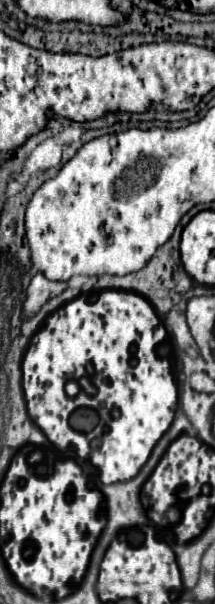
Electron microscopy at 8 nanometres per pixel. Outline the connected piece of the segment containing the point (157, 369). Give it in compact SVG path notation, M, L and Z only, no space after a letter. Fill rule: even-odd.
M94 290L94 292L86 292L80 294L78 298L66 302L64 306L60 306L58 310L54 310L46 320L44 324L40 326L40 330L32 336L32 342L24 354L24 360L22 360L22 388L24 388L24 396L26 396L26 404L28 404L28 414L30 418L36 422L36 426L46 434L46 438L62 452L70 452L82 460L88 460L90 464L94 464L100 472L100 480L102 484L114 484L114 482L124 482L124 480L130 480L134 478L140 468L146 464L152 448L156 446L156 442L162 438L162 434L170 428L172 424L172 418L174 418L174 412L176 412L176 406L178 402L178 390L174 376L174 361L172 359L172 342L168 340L168 334L162 326L162 322L158 320L154 308L148 304L146 298L142 298L140 294L136 292L126 292L126 290ZM80 378L88 378L92 382L92 386L96 388L96 394L94 396L88 396L84 390L80 390L76 396L68 396L64 392L64 384L68 380L80 380ZM112 410L118 410L120 416L118 418L112 418L110 412Z

